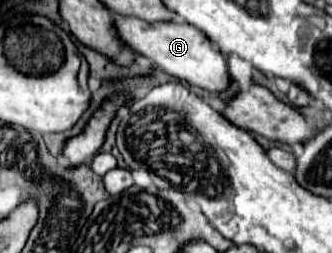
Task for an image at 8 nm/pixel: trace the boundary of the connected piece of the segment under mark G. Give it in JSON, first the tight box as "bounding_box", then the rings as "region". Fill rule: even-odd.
{"bounding_box":[117,17,231,93],"region":[[[123,17],[117,21],[117,31],[121,39],[139,55],[149,57],[165,73],[187,81],[189,85],[201,87],[209,93],[221,93],[229,89],[231,75],[227,67],[227,57],[213,49],[211,41],[203,31],[191,27],[185,21],[167,21],[167,23],[147,23],[135,17]]]}

